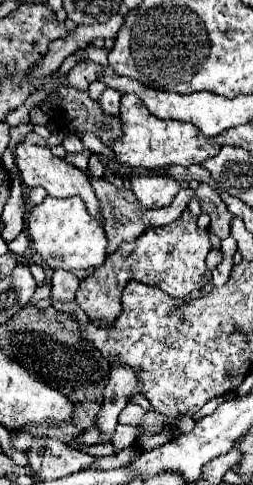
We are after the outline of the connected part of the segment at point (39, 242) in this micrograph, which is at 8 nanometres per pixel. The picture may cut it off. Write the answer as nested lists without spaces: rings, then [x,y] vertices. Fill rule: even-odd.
[[[45,197],[43,203],[35,205],[27,217],[27,229],[33,239],[35,251],[41,259],[55,269],[97,269],[105,263],[107,255],[107,235],[103,229],[103,221],[93,217],[81,197],[65,197],[53,199]]]

